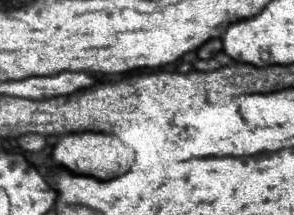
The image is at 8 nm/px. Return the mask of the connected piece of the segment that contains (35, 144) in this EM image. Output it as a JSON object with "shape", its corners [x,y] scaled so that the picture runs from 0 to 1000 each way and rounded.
{"shape":[[[82,623],[61,642],[61,679],[82,707],[136,707],[156,679],[156,642],[136,623]]]}

